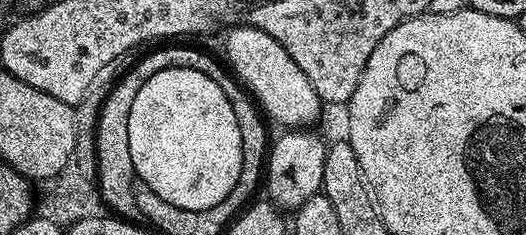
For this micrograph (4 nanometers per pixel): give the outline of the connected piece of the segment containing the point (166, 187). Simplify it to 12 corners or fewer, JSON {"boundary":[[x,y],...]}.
{"boundary":[[153,73],[133,101],[138,182],[181,209],[225,201],[243,168],[213,77]]}

